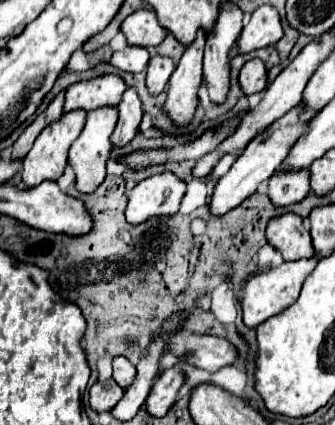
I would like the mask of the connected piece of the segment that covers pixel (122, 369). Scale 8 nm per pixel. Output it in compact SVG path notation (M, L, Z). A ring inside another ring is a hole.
M114 357L114 381L126 389L136 377L136 367L126 357Z

